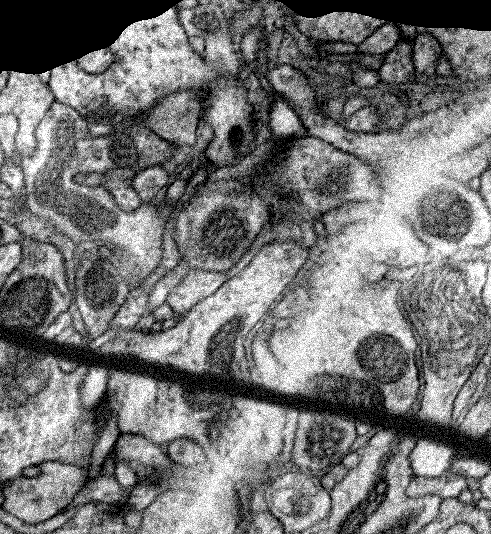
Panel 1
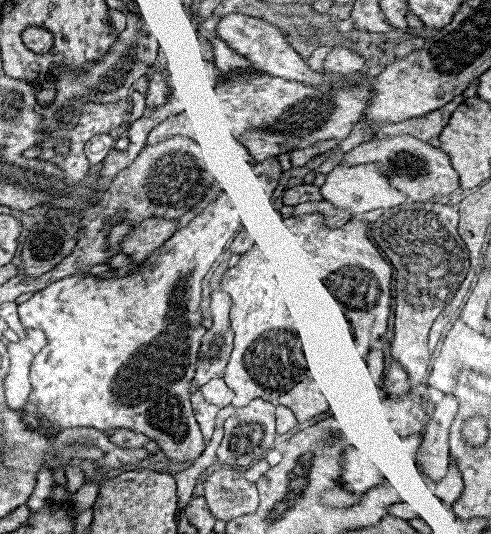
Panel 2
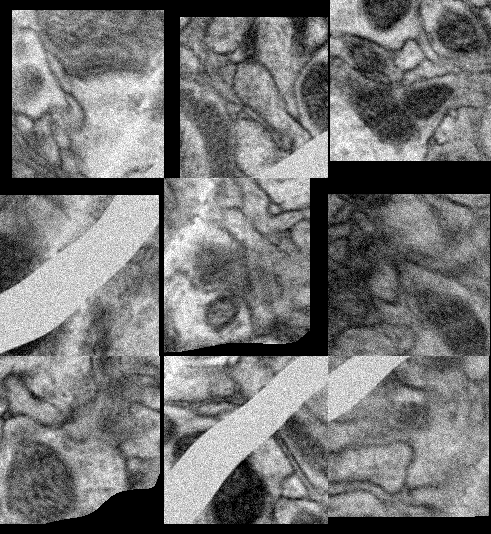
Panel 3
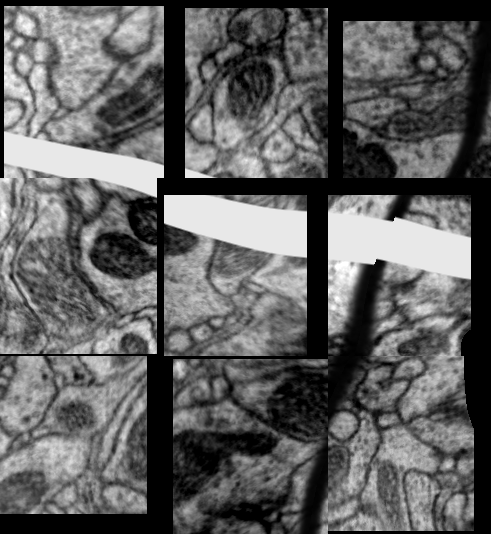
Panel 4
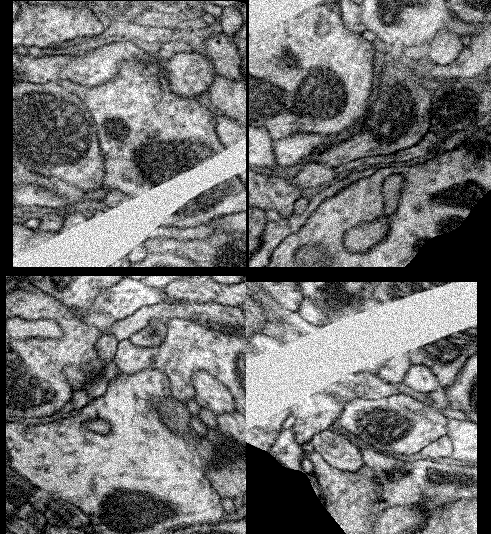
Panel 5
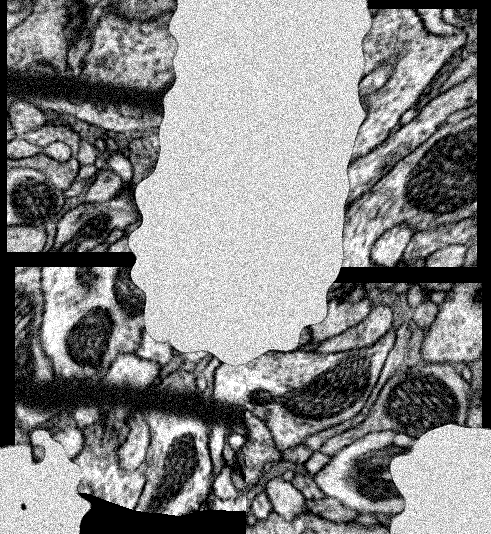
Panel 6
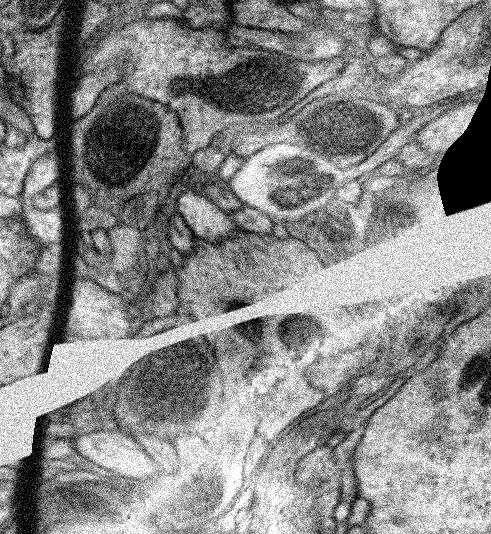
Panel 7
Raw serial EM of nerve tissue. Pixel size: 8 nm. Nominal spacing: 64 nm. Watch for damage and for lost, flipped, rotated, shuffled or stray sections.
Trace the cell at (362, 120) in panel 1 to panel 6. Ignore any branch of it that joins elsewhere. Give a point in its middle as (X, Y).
(378, 322)

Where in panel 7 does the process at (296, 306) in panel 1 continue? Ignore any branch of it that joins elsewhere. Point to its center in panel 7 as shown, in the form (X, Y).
(182, 236)

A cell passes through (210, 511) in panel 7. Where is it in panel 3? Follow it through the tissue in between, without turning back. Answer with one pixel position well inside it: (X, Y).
(470, 48)

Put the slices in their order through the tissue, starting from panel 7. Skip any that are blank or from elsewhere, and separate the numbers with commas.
7, 6, 5, 4, 3, 2, 1

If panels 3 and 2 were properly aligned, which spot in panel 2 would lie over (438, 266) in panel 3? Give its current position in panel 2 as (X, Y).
(370, 103)

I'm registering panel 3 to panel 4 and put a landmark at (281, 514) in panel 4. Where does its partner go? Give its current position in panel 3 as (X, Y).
(236, 65)

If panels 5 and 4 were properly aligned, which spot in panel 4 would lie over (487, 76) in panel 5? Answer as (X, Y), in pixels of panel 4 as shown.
(15, 361)

